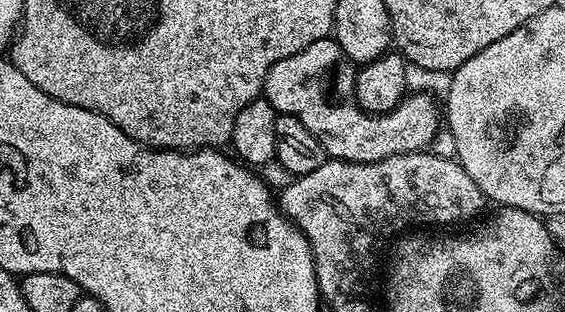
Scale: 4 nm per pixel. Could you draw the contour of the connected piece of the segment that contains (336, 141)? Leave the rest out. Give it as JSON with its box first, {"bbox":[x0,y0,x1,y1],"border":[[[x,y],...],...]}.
{"bbox":[263,37,439,162],"border":[[[332,37],[315,40],[315,44],[307,44],[303,52],[295,52],[295,56],[287,56],[287,60],[279,60],[267,72],[263,97],[273,105],[278,114],[295,116],[307,124],[307,132],[319,140],[330,159],[339,162],[378,162],[387,160],[387,156],[410,154],[416,150],[426,149],[438,136],[437,118],[439,122],[439,106],[433,103],[432,93],[410,93],[395,109],[387,114],[369,114],[361,109],[355,96],[354,63],[339,48]]]}

